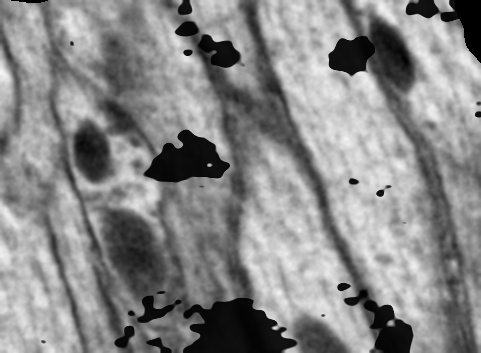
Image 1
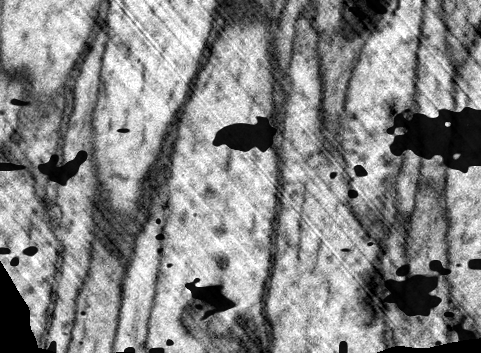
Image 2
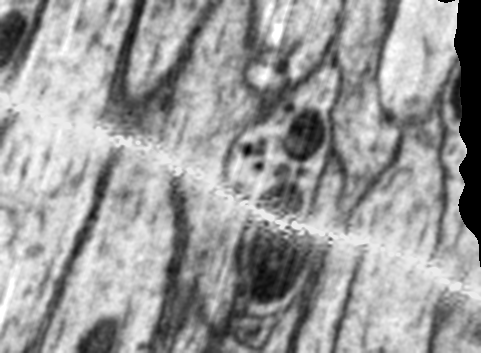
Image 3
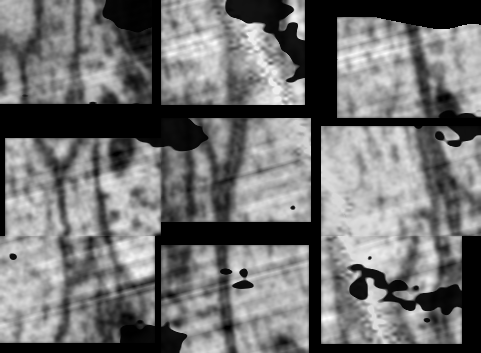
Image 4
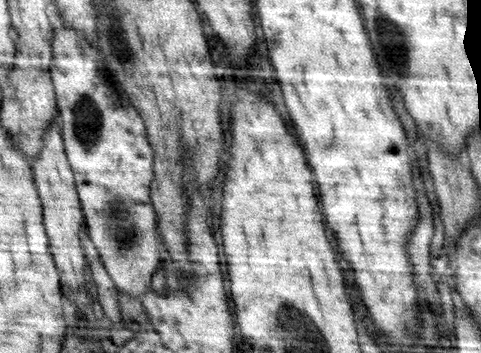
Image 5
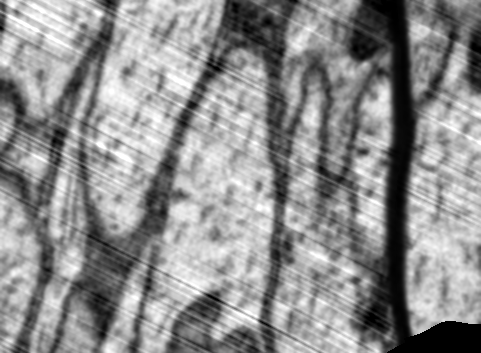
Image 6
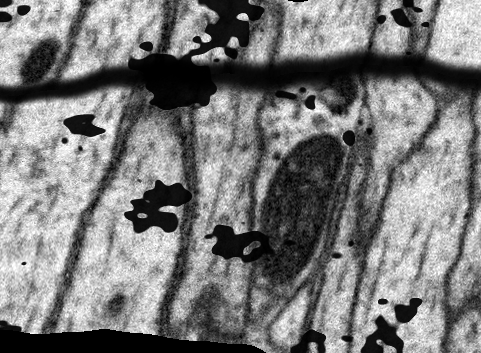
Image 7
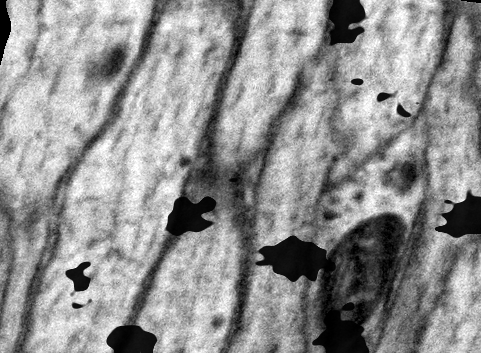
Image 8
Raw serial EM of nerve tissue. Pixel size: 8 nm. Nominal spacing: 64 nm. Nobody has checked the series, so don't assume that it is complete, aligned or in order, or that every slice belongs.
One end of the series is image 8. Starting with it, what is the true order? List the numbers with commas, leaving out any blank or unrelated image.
8, 7, 3, 1, 5, 4, 6, 2

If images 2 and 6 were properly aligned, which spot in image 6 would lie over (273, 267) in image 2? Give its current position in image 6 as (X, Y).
(276, 276)

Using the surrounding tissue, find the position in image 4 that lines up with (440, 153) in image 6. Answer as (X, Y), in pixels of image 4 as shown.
(30, 191)

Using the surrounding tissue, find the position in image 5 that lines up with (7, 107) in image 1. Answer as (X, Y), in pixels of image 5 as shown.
(5, 76)

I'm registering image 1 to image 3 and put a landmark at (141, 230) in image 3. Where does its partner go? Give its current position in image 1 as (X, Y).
(278, 240)

